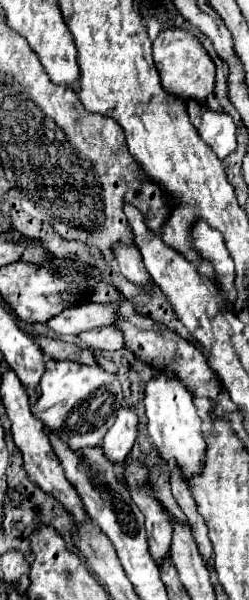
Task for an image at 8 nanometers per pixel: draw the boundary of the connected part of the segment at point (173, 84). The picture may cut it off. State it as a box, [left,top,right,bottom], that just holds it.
[153,29,215,105]

